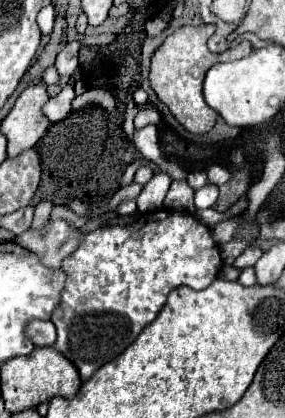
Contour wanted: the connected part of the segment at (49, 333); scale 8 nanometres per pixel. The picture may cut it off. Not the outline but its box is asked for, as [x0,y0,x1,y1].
[29,322,55,346]

